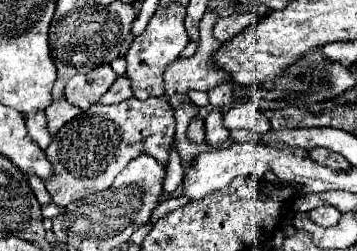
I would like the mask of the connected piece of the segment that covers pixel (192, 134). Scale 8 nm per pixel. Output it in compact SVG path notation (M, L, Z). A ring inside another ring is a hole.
M194 118L194 120L188 124L186 138L188 138L190 142L204 142L204 120Z

